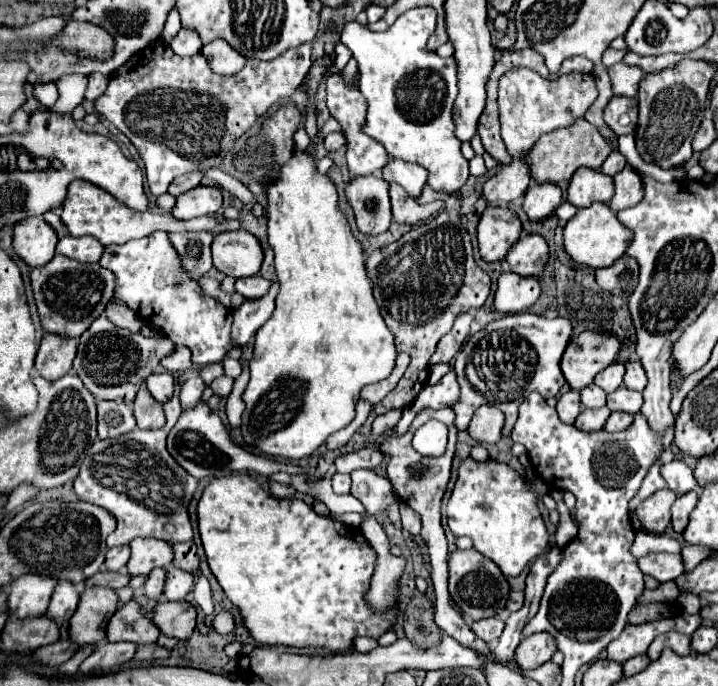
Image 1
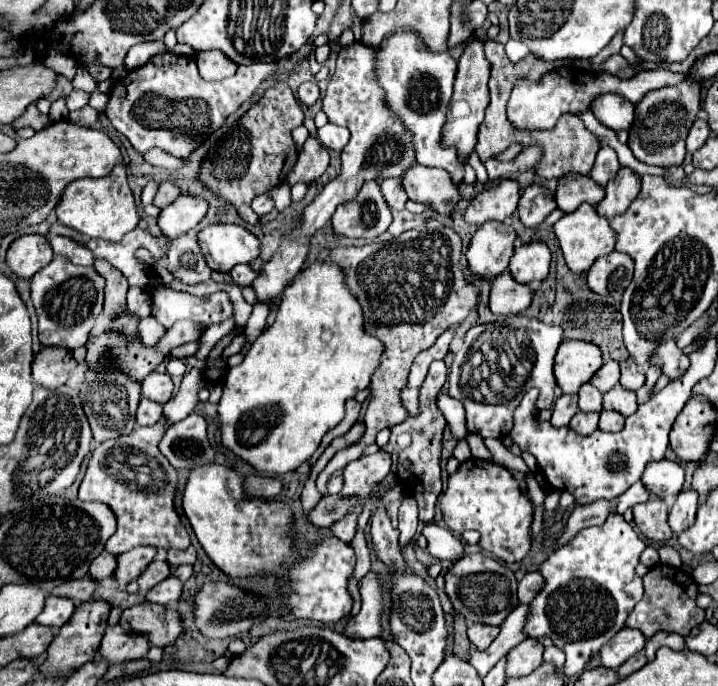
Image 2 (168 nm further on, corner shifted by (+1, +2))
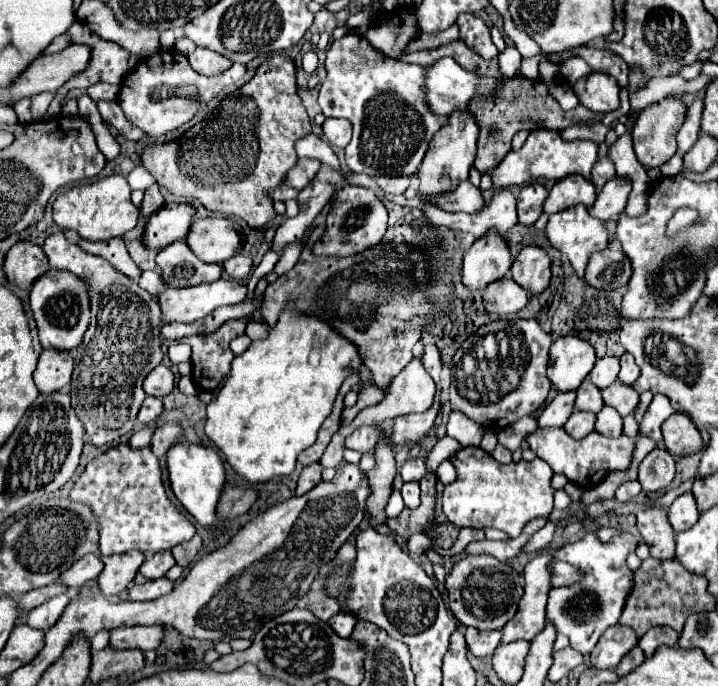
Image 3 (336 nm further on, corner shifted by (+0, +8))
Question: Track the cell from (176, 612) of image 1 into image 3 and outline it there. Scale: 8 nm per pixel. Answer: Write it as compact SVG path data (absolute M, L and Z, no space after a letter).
M122 626L110 634L110 648L126 650L138 648L142 652L156 650L162 642L164 630L160 626Z

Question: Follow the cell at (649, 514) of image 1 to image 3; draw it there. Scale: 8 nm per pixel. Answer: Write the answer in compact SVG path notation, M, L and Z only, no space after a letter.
M658 506L642 508L636 512L636 526L650 548L650 556L658 560L674 558L674 530L668 522L666 510Z

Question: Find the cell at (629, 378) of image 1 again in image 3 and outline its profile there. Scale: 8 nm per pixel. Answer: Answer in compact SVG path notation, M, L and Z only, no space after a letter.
M626 352L626 354L622 354L620 364L622 364L622 368L620 368L618 380L620 380L622 384L632 386L632 384L636 382L636 378L640 376L640 368L638 368L638 364L634 362L634 356L632 356L632 354L628 354L628 352Z

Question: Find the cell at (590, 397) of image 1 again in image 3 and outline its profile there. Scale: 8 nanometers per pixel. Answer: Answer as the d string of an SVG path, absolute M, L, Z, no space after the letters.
M586 378L580 384L580 388L576 390L576 408L596 414L598 410L602 410L602 406L604 406L604 402L602 402L600 390L594 384L590 384L590 380Z

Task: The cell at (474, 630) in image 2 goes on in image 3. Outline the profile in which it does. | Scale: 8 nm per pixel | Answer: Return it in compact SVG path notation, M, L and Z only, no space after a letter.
M466 628L466 644L476 658L492 656L496 646L500 644L500 638L502 632L478 632L476 628Z

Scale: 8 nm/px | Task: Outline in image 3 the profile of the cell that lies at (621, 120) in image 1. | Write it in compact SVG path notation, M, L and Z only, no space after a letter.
M592 72L574 84L574 94L592 112L614 112L620 106L620 88L612 76Z

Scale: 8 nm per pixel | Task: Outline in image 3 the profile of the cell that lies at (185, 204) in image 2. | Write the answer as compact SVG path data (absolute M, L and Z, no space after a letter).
M170 204L148 218L142 234L142 244L148 250L162 250L186 236L194 218L192 204Z

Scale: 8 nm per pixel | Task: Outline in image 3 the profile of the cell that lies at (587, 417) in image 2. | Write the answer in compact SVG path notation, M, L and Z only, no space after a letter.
M574 410L572 416L568 418L568 422L564 424L564 430L580 440L580 438L586 438L590 432L594 432L594 422L596 422L596 416L592 412L582 412L582 410Z

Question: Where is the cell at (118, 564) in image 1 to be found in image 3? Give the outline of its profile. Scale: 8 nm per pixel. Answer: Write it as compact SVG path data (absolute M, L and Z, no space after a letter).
M96 554L82 556L82 560L76 560L66 572L62 572L60 582L70 590L78 590L86 582L96 580L100 572L102 572L102 562Z

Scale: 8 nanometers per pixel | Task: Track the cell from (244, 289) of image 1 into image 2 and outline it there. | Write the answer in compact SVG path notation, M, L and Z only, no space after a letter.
M239 264L231 270L231 278L237 286L251 286L253 280L257 278L257 272L253 272L253 268L249 264Z

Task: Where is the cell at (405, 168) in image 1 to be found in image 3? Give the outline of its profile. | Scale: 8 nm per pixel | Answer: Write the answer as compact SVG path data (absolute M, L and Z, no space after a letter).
M468 180L458 184L458 188L454 192L448 192L444 196L438 196L434 200L434 204L446 212L478 212L484 208L484 198L480 188L472 186Z

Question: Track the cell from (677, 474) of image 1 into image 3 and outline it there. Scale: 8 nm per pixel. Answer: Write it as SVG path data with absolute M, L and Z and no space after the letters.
M654 448L638 466L638 480L644 492L658 492L674 478L674 458L664 448Z

